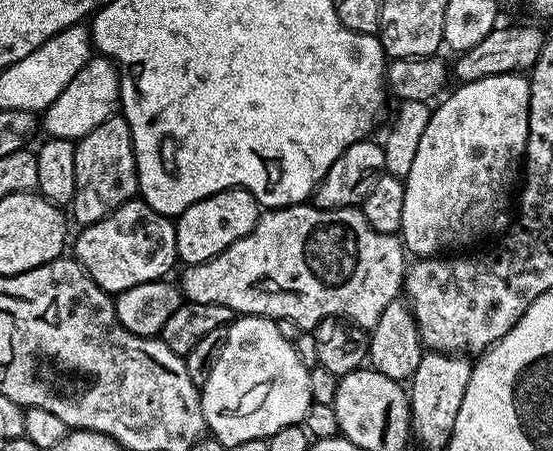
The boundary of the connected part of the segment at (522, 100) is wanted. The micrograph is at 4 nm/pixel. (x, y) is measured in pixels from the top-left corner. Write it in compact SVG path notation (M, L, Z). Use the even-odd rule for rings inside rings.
M522 72L501 74L500 76L488 76L484 80L476 80L475 82L463 82L457 88L459 90L452 91L453 89L451 89L437 103L437 105L439 104L438 107L436 105L433 107L428 120L428 128L424 128L424 136L420 136L420 148L416 148L416 160L412 160L412 172L408 172L408 176L404 180L406 184L406 191L404 192L404 220L402 221L400 237L403 246L406 247L407 255L413 256L415 259L432 258L445 255L447 252L462 252L467 248L474 248L474 245L481 238L492 237L491 239L493 239L495 236L501 235L512 222L512 194L510 198L509 186L514 181L514 185L519 181L520 163L523 161L526 152L528 132L530 131L528 128L528 120L530 119L529 77Z

